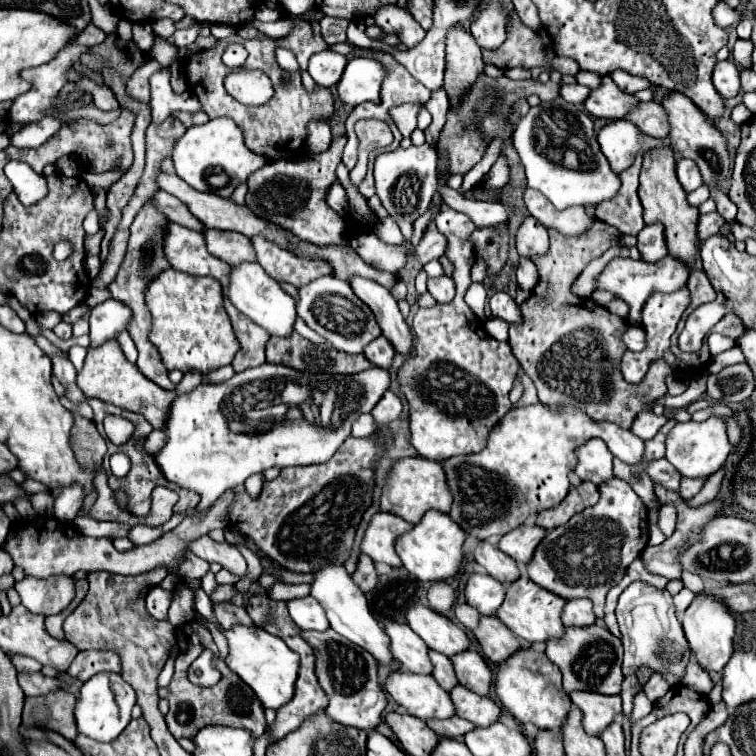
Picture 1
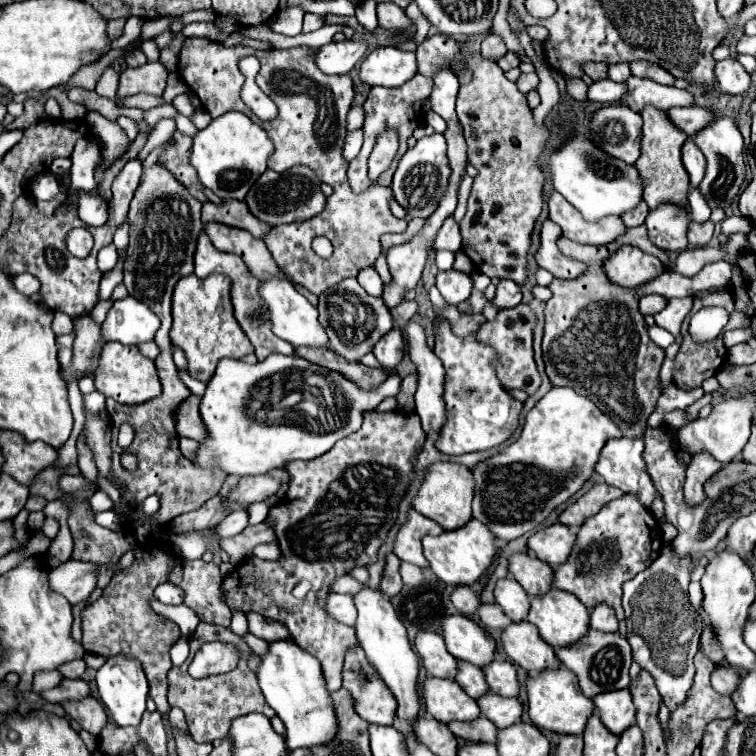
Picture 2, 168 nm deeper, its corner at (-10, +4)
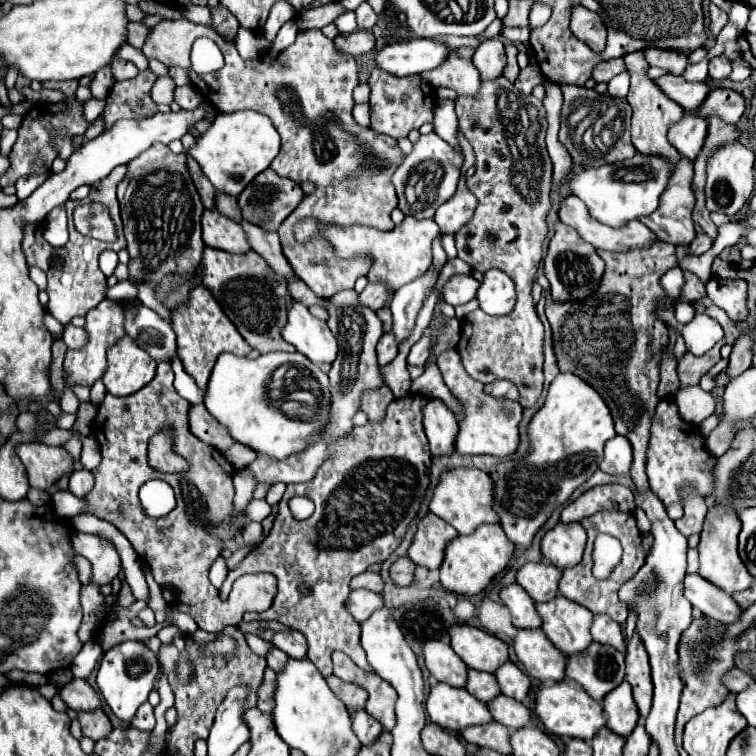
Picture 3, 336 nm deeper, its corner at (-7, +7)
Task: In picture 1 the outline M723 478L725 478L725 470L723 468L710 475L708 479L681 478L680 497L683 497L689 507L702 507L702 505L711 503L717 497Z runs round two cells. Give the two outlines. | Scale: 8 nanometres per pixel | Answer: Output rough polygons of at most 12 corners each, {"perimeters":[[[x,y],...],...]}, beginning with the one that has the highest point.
{"perimeters":[[[720,468],[705,479],[695,497],[685,499],[689,507],[711,503],[717,497],[725,470]],[[681,478],[680,497],[692,499],[705,479]]]}

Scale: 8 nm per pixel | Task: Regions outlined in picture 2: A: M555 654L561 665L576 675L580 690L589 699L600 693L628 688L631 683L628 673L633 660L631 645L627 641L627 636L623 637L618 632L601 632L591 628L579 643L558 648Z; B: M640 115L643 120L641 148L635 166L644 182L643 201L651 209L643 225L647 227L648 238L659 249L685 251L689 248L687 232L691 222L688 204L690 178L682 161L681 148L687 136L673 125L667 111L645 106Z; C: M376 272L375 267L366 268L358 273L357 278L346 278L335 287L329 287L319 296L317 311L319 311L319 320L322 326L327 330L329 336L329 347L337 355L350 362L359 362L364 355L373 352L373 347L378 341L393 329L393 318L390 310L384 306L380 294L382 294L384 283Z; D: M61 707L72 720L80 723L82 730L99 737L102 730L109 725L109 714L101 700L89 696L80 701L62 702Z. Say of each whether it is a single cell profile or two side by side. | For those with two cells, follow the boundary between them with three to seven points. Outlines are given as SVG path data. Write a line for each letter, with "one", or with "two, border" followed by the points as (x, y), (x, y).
A: one
B: two, border (688, 208), (677, 205), (674, 202), (662, 202), (651, 210)
C: two, border (357, 278), (357, 282), (368, 293), (379, 297)
D: one

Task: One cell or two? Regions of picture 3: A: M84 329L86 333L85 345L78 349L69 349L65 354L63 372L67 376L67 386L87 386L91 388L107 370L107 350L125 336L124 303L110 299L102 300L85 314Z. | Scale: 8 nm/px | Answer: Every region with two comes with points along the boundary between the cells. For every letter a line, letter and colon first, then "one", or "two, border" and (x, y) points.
A: one

